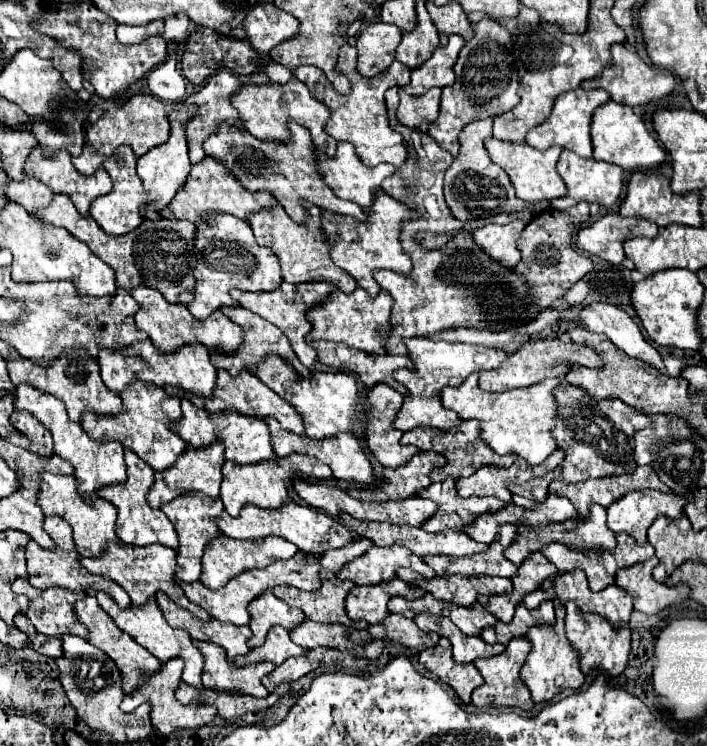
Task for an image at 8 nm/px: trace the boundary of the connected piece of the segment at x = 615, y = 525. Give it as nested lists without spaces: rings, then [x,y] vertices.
[[[635,491],[627,493],[623,499],[611,503],[607,507],[607,527],[615,533],[627,533],[631,535],[639,545],[645,543],[645,533],[651,527],[655,517],[667,517],[671,521],[679,519],[683,515],[683,507],[687,505],[685,497],[679,497],[675,493],[661,493],[661,491]]]

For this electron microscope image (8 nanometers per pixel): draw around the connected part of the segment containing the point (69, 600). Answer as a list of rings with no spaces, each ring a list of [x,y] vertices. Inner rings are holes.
[[[17,579],[13,583],[15,593],[23,593],[31,599],[31,609],[27,617],[35,625],[35,629],[47,637],[61,637],[65,633],[87,637],[87,629],[79,623],[75,615],[75,601],[85,593],[71,593],[67,589],[45,589],[39,591],[31,587],[27,579]]]

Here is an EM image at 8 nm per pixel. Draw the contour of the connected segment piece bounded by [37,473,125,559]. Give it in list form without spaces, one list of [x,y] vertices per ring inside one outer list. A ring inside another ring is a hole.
[[[43,473],[41,479],[41,491],[39,491],[39,507],[43,509],[43,513],[47,517],[59,515],[61,519],[65,519],[71,527],[73,527],[73,539],[77,545],[77,551],[81,557],[91,557],[97,559],[99,555],[103,555],[109,547],[109,543],[119,543],[125,545],[121,539],[117,539],[115,535],[115,519],[117,519],[117,511],[111,503],[107,503],[101,497],[93,497],[93,505],[89,505],[77,491],[77,481],[73,477],[65,477],[65,475],[53,475],[53,473]]]

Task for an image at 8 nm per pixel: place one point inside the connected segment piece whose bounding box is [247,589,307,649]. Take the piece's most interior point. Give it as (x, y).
(266, 611)

